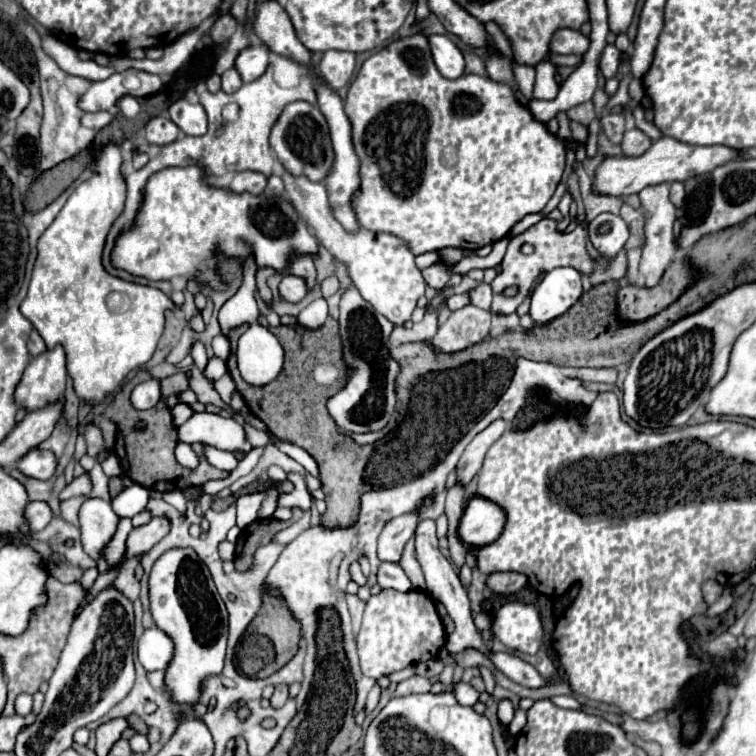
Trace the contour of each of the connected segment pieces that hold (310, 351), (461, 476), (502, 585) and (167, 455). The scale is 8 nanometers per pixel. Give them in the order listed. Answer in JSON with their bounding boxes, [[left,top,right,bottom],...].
[[226,317,396,529],[458,419,506,485],[488,571,528,595],[104,381,228,491]]

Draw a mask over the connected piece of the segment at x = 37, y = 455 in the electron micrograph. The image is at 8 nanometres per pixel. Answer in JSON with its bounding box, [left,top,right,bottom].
[16,447,56,479]

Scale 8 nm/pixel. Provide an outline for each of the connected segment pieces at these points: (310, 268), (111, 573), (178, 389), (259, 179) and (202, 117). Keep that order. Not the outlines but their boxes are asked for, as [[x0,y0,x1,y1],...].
[[287,255,317,287],[76,569,118,615],[162,373,188,395],[228,171,268,195],[168,99,208,135]]

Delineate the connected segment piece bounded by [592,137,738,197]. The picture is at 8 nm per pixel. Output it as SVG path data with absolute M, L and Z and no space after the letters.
M662 137L652 143L652 147L640 157L604 157L604 161L596 167L592 177L592 193L606 197L626 197L632 193L640 193L648 185L686 181L694 175L710 173L714 167L724 165L736 157L734 149L724 149L724 145L712 147L696 147L672 137Z

